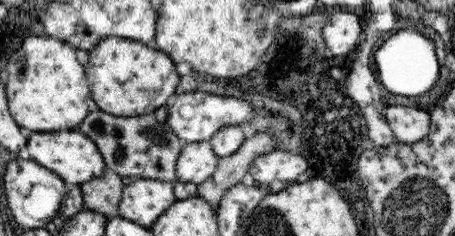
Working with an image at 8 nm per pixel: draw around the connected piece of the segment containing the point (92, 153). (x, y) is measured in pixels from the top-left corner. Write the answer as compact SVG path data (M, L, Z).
M56 131L47 133L33 133L27 145L29 160L37 161L43 167L59 174L68 186L75 186L97 179L104 174L106 163L96 143L87 135L77 131Z

